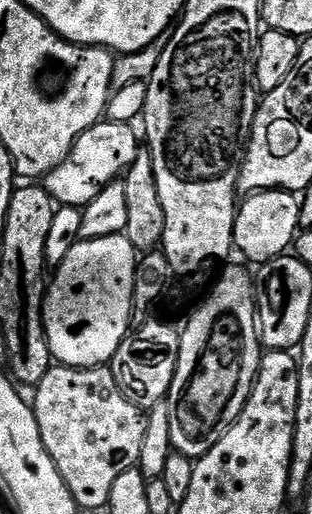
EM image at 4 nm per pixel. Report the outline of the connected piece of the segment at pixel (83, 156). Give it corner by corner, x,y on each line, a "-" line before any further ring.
106,118
84,130
84,134
76,138
73,150
44,178
48,195
67,208
85,208
92,198
96,198
96,194
100,194
100,190
104,190
104,186
115,183
132,166
132,162
136,162
140,136
132,129
130,124
118,124

